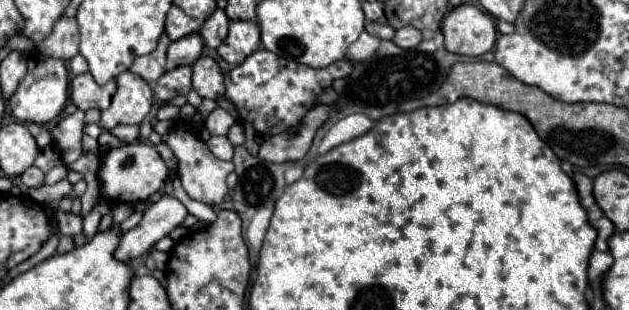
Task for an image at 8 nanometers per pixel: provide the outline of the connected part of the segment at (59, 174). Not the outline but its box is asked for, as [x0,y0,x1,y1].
[43,164,67,184]

